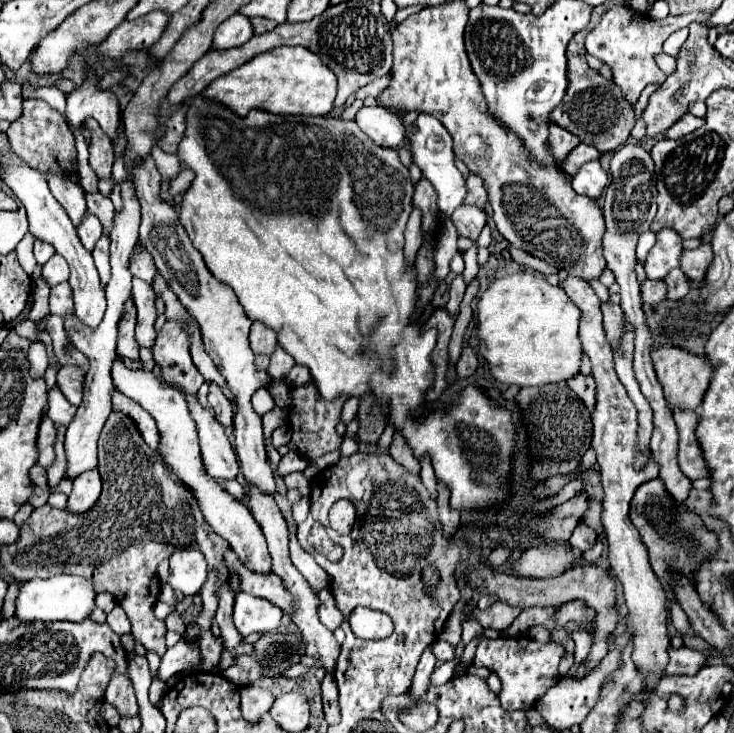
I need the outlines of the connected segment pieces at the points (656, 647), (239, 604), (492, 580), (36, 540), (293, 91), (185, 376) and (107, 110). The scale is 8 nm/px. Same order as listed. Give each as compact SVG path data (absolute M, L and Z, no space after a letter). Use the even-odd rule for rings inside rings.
M567 277L563 283L563 289L581 311L579 339L583 343L583 351L591 359L591 365L593 365L591 375L597 385L597 395L595 395L597 401L595 401L595 411L593 411L593 445L591 447L597 453L597 463L601 469L601 485L605 491L601 521L605 527L607 543L609 543L609 563L625 589L625 601L629 607L629 627L631 627L631 637L633 637L633 645L635 645L633 661L639 667L639 671L645 673L647 689L653 689L655 683L661 679L661 673L669 659L667 657L669 637L667 637L667 627L665 627L665 621L667 621L665 591L649 565L647 549L643 547L639 531L635 529L635 525L629 519L629 501L641 483L659 477L659 467L655 461L649 461L647 467L641 469L639 473L633 469L637 411L635 411L635 405L631 403L631 399L627 397L625 387L619 383L619 379L613 371L613 351L611 351L609 341L605 339L599 297L579 277Z
M237 593L235 595L235 611L233 611L233 621L237 631L247 637L251 633L267 633L275 631L281 623L283 611L269 603L267 599L259 599L247 593Z
M477 565L475 569L471 569L469 573L469 583L471 587L479 593L495 593L499 595L501 601L507 601L509 605L521 605L523 609L533 607L533 605L541 605L541 607L559 607L567 601L585 601L589 607L593 607L597 611L597 627L595 627L595 637L593 637L593 647L585 659L585 675L589 673L589 669L595 669L601 659L607 655L609 647L607 647L607 637L613 633L615 623L617 623L617 611L615 611L615 583L613 579L607 575L605 569L595 567L595 565L583 565L583 567L575 567L575 569L567 569L561 577L553 577L553 579L523 579L523 577L515 577L509 573L493 573L491 567L487 565Z
M111 413L101 437L99 437L99 473L103 479L103 491L97 499L95 507L85 513L69 513L55 509L51 505L43 505L33 509L29 523L23 523L17 543L1 547L1 563L3 569L19 583L29 581L33 577L47 579L51 575L79 575L91 579L95 583L97 593L111 593L117 603L125 609L131 621L131 635L141 641L145 649L157 651L163 655L167 651L165 633L167 627L153 615L153 607L159 597L159 579L157 579L157 565L163 559L169 559L177 549L197 549L205 555L209 563L209 577L201 589L203 599L203 615L211 619L217 609L217 587L227 579L227 569L223 563L223 553L229 549L229 543L211 531L209 523L205 521L193 493L169 471L169 467L155 457L151 457L151 449L145 445L141 433L137 431L135 423L123 413Z
M285 45L275 51L265 51L235 71L219 77L201 95L227 105L227 109L233 109L239 117L247 117L251 109L273 115L325 115L333 109L337 77L309 49Z
M165 321L161 327L155 347L155 363L161 367L163 381L183 389L189 395L197 395L203 385L203 375L199 375L189 353L189 337L179 321Z
M93 75L87 77L81 89L67 95L67 121L78 128L87 117L99 121L101 129L111 139L119 135L119 125L121 125L119 101L111 91L99 89Z

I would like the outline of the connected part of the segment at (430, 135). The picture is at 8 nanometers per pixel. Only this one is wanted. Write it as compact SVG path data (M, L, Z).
M421 113L417 121L411 125L409 133L409 145L411 145L411 155L413 163L421 169L423 177L433 185L437 193L437 207L443 217L451 217L451 213L461 205L467 189L465 189L465 177L461 171L455 167L455 155L453 155L453 141L447 129L439 123L439 119Z

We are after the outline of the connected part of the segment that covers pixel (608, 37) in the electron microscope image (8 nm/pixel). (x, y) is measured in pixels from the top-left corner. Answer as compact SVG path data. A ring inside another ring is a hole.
M613 5L607 9L597 27L593 27L585 37L587 53L601 59L613 71L613 81L623 91L625 99L635 105L641 91L647 85L663 85L667 75L657 67L655 57L663 51L665 39L681 27L687 27L693 21L705 21L711 13L689 13L689 15L667 15L665 19L651 19L645 13L637 13L627 5Z

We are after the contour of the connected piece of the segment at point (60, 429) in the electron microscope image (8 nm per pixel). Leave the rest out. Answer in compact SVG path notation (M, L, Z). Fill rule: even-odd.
M55 425L57 427L57 441L55 441L55 461L53 465L47 469L47 487L55 487L65 473L65 451L63 451L63 435L65 435L65 427L63 425Z

